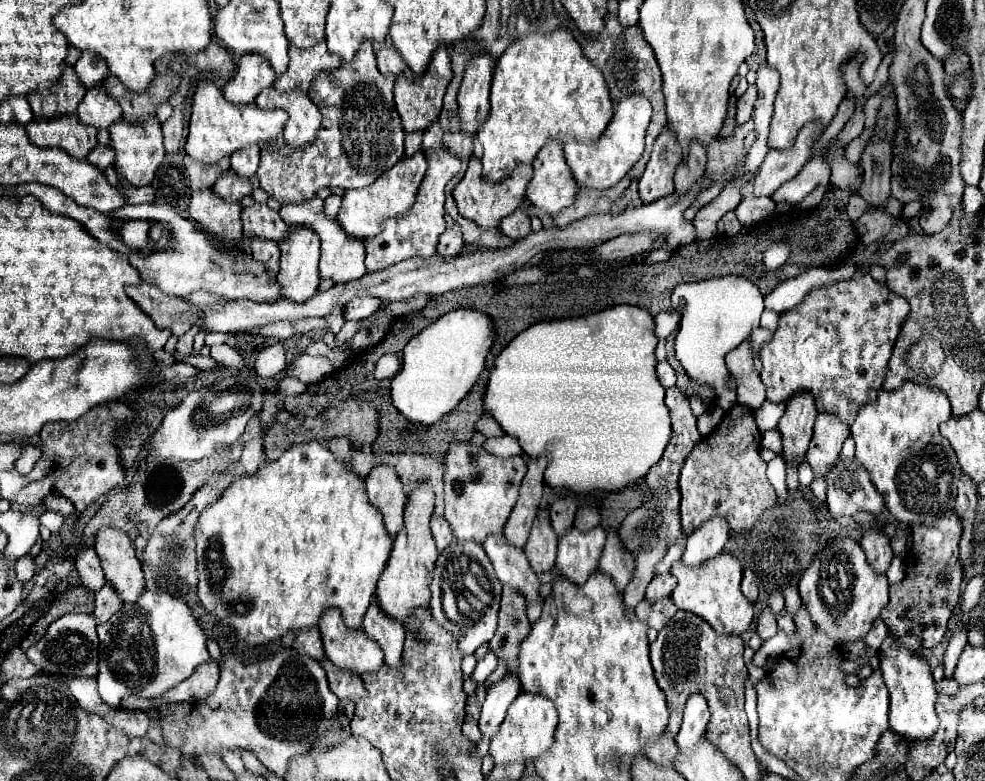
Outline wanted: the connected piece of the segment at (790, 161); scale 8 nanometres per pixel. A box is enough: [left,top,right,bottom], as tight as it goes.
[753,122,821,196]

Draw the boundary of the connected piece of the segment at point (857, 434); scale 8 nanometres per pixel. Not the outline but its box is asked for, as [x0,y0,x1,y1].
[851,382,961,524]

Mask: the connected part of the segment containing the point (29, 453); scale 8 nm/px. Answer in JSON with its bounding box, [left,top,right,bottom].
[15,445,42,475]

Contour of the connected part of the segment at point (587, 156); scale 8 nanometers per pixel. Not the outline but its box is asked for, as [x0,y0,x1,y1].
[565,96,651,190]

